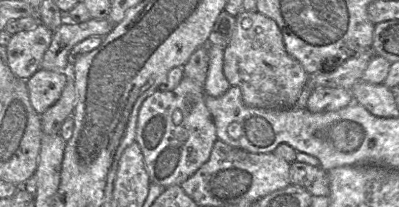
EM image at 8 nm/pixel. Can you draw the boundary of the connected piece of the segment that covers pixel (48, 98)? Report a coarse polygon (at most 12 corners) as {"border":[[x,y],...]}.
{"border":[[40,68],[26,80],[42,115],[57,102],[69,71]]}

